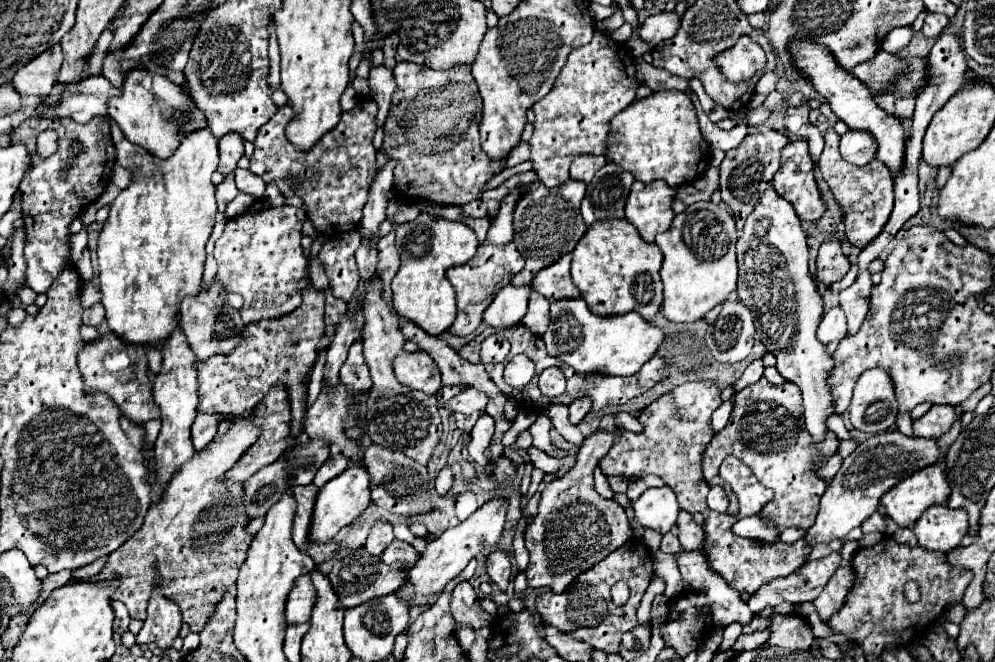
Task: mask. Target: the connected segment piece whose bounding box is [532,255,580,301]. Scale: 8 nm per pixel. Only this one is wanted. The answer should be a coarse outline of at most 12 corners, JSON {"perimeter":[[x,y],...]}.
{"perimeter":[[570,255],[542,269],[532,287],[548,301],[580,297]]}

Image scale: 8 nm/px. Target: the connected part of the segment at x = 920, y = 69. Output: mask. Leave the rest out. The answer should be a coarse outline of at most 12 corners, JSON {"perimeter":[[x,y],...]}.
{"perimeter":[[880,49],[852,75],[872,93],[918,95],[928,59]]}

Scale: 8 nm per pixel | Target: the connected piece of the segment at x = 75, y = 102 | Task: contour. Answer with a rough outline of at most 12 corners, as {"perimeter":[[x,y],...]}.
{"perimeter":[[102,75],[68,85],[48,119],[88,123],[108,115],[120,89]]}

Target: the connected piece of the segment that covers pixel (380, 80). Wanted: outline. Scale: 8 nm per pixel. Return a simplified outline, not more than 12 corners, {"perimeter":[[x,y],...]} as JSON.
{"perimeter":[[372,65],[368,83],[378,103],[376,123],[384,125],[396,89],[392,71]]}

